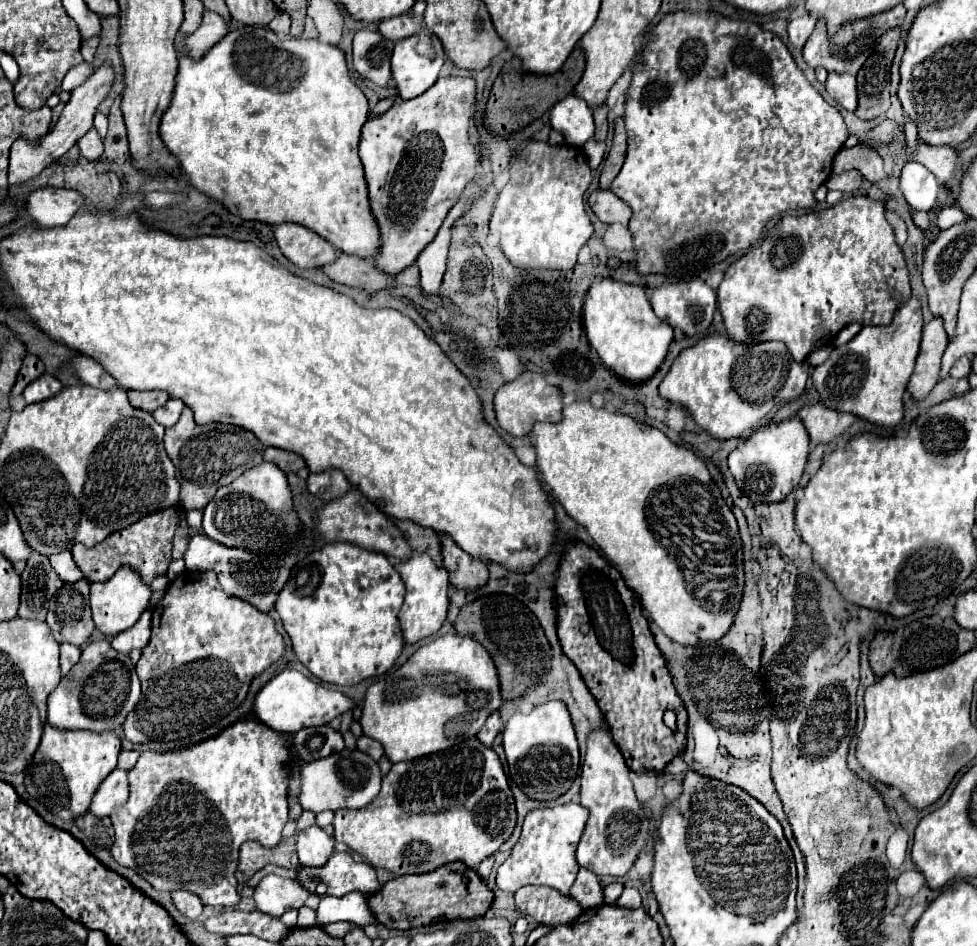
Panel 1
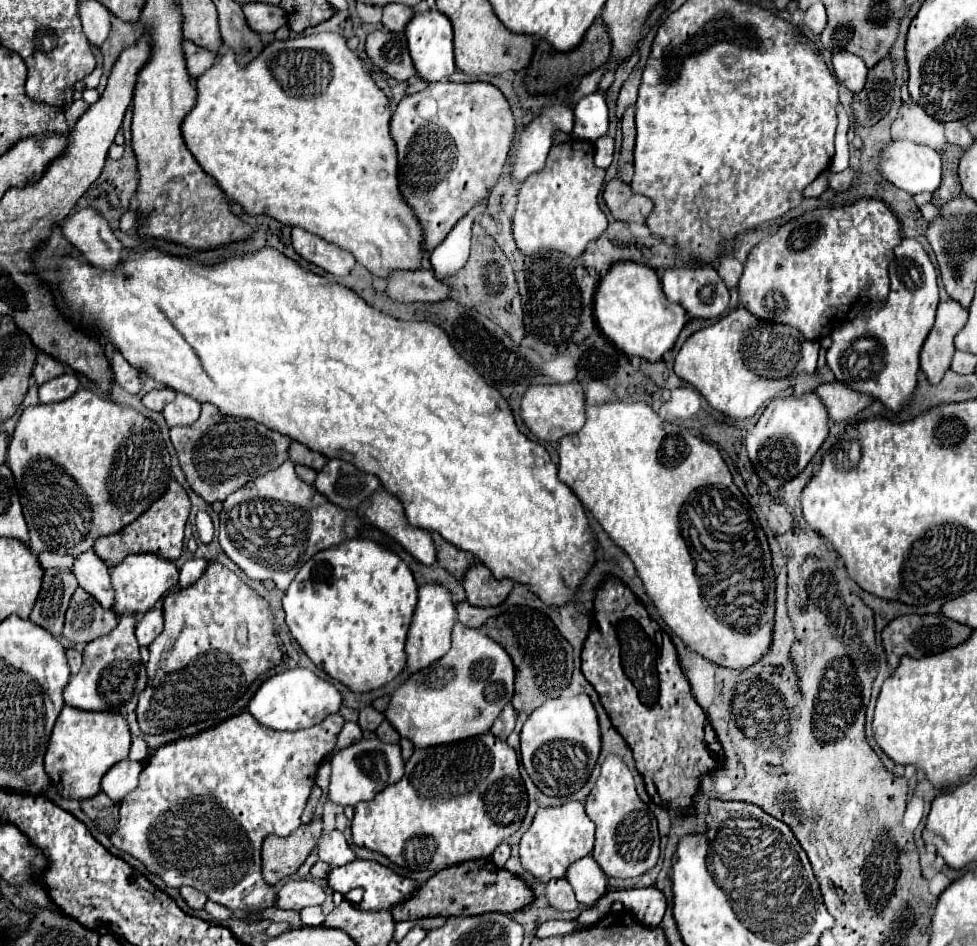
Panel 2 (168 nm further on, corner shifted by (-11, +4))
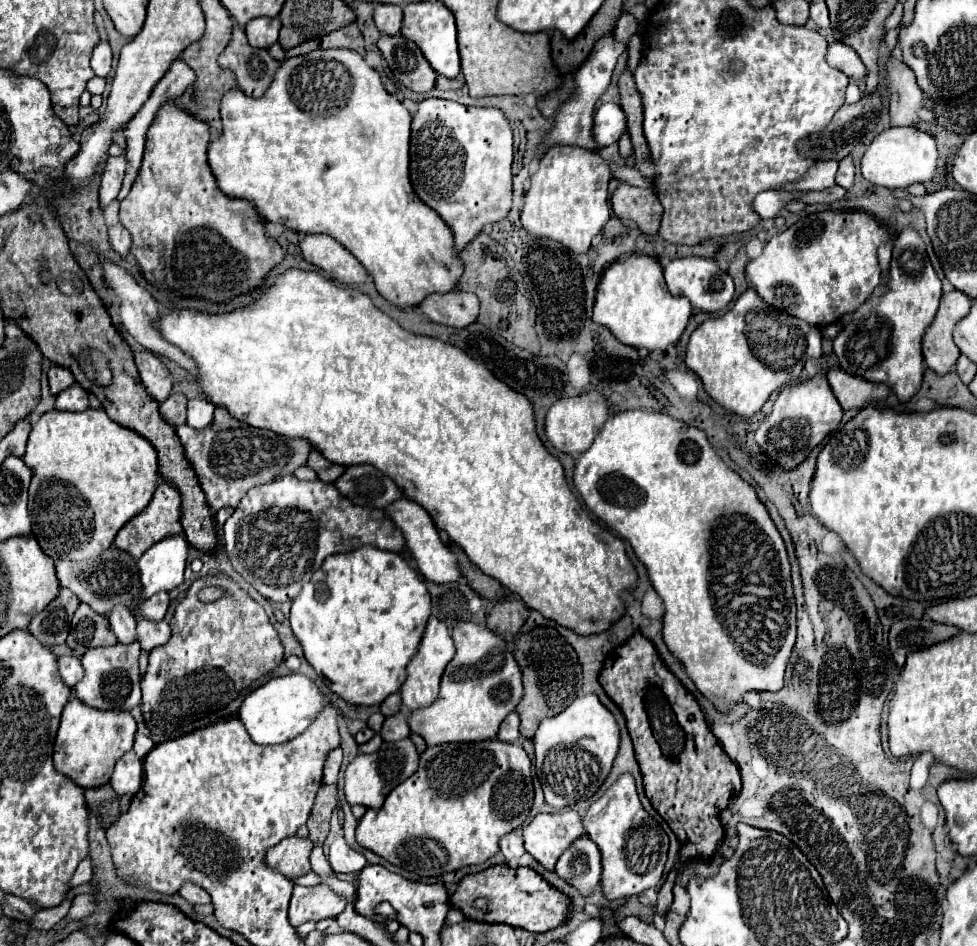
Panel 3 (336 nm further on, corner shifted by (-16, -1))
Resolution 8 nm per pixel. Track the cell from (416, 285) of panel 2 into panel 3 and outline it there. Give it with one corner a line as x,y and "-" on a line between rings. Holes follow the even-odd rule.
454,290
454,292
448,292
444,296
432,294
418,308
430,320
460,330
460,328
470,326
478,318
480,302
476,296
472,296
468,292

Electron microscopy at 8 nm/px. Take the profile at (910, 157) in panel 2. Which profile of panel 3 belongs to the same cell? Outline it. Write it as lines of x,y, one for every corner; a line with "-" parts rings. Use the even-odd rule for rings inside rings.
892,126
884,132
880,132
872,144
866,148
864,156
862,156
862,164
860,164
860,172
862,176
876,184
876,186
884,186
884,188
908,188
914,182
928,182
934,178
936,174
936,142
928,132
922,132
914,126

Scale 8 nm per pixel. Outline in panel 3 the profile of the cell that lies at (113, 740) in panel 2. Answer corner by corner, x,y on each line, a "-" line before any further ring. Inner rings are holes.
70,696
54,742
54,768
82,788
104,786
110,780
116,762
132,750
134,734
136,720
130,712
100,712
98,708
88,708
76,696

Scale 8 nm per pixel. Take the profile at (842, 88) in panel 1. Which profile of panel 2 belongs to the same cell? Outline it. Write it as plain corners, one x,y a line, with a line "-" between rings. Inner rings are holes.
833,53
833,71
851,93
859,93
867,79
867,65
851,53

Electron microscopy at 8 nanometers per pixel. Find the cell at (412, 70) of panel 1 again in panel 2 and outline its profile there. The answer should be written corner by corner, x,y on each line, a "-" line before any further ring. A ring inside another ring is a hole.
431,9
427,13
415,13
415,19
405,27
405,37
409,43
409,55
413,59
413,67
417,71
417,77
435,83
449,79
451,73
455,71
455,55
453,55
453,29
449,19

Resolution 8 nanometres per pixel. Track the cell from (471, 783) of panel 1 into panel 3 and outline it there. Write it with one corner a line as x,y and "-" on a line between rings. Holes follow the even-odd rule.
498,738
474,744
432,746
420,756
420,768
386,796
380,810
368,810
362,816
356,828
356,840
390,864
420,876
438,878
470,864
482,864
500,850
498,840
504,834
522,828
530,814
534,798
530,766
528,754
518,744
508,744

